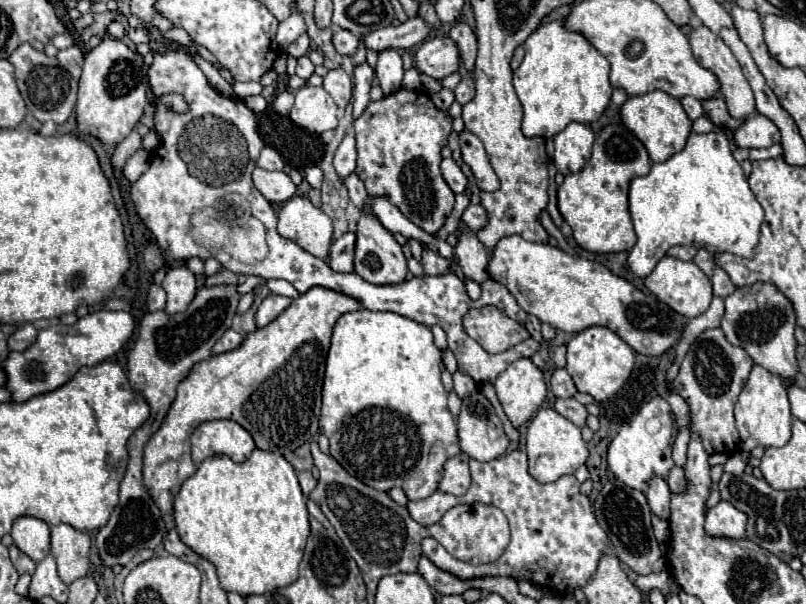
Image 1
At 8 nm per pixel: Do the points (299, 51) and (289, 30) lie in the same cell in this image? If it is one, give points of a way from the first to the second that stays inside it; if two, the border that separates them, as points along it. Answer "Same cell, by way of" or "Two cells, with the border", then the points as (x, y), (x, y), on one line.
Two cells, with the border (285, 51), (289, 48), (289, 45), (291, 45), (291, 43), (294, 43), (301, 35), (306, 34)

